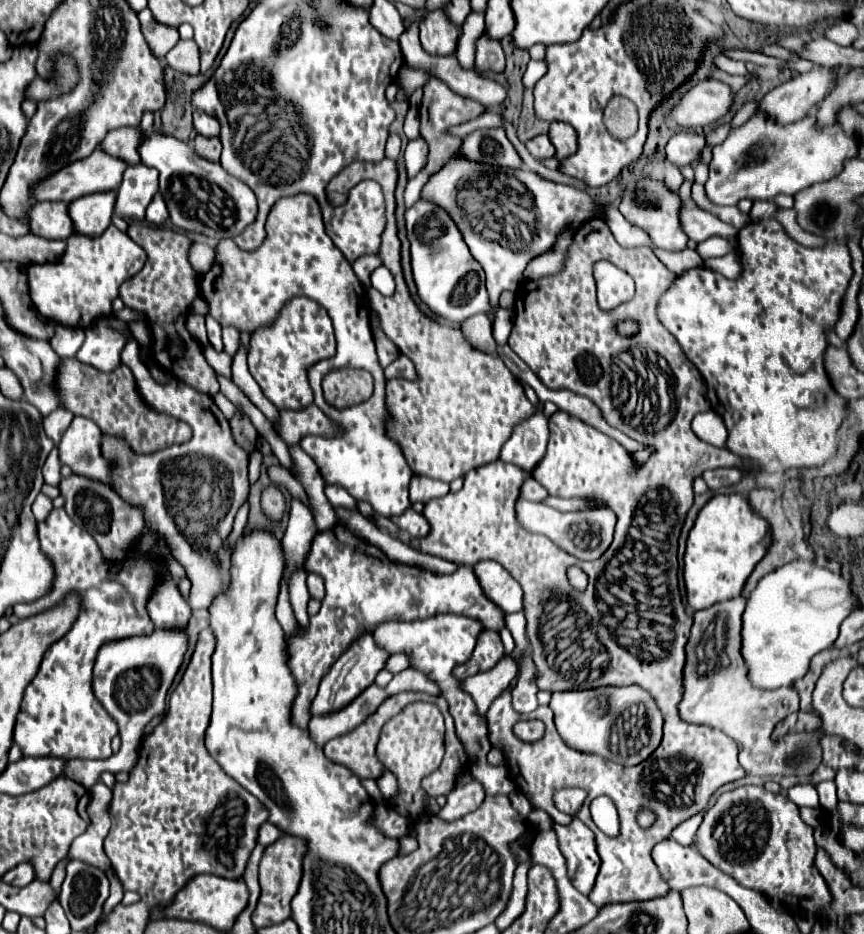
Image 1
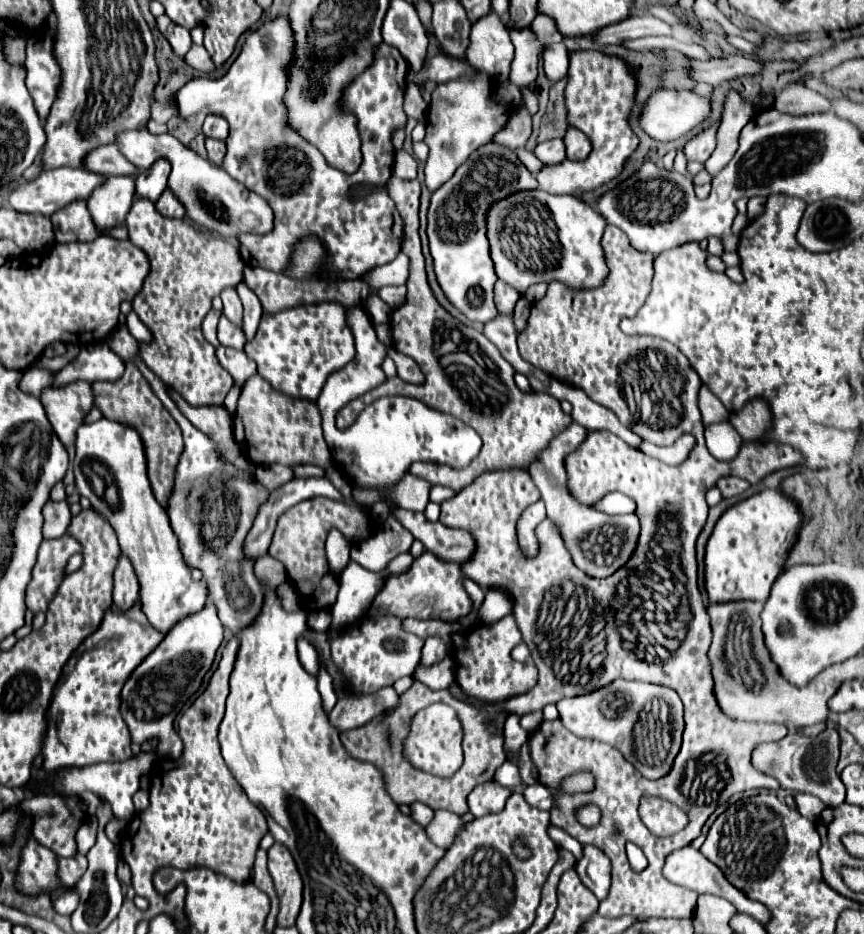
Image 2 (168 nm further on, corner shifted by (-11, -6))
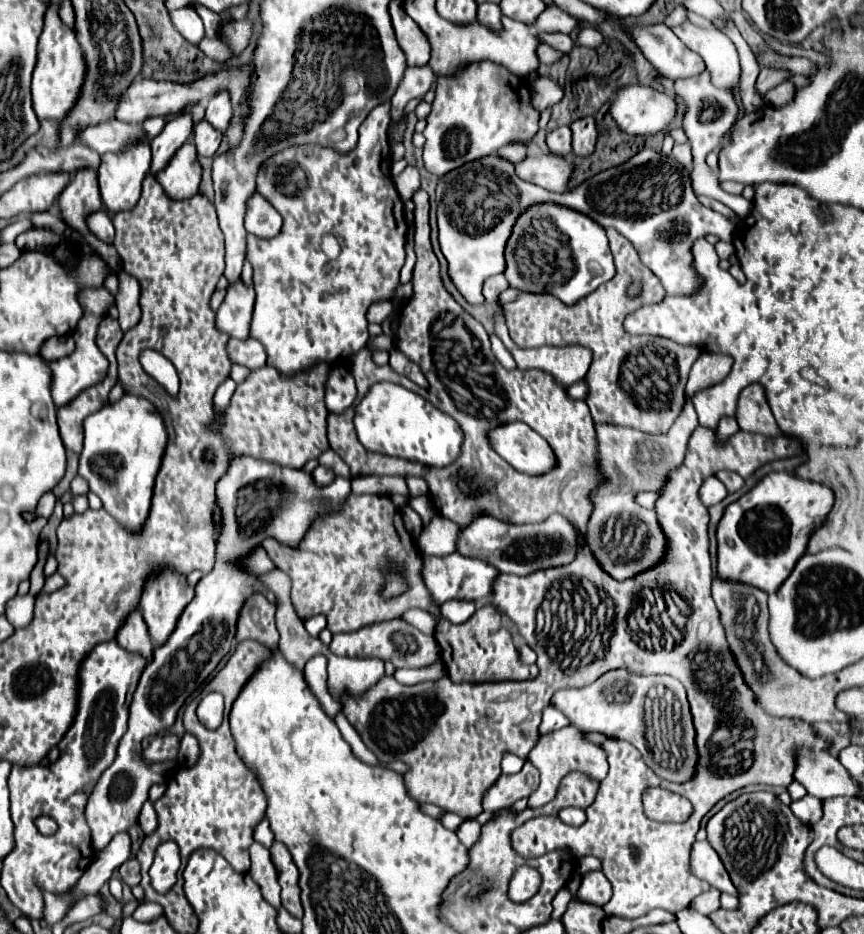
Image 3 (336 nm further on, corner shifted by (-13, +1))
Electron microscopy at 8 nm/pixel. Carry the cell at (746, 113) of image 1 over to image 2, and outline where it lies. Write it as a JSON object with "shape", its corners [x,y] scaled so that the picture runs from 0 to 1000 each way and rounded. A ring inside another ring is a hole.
{"shape":[[[917,89],[898,102],[896,117],[912,123],[935,123],[935,121],[961,121],[963,108],[947,97],[931,93],[928,89]]]}

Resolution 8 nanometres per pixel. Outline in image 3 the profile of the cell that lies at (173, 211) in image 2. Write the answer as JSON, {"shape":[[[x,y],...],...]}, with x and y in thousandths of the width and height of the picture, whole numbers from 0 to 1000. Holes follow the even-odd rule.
{"shape":[[[215,152],[194,173],[190,182],[181,186],[181,193],[188,197],[197,212],[220,212],[229,206],[234,193],[234,178],[229,173],[222,152]]]}

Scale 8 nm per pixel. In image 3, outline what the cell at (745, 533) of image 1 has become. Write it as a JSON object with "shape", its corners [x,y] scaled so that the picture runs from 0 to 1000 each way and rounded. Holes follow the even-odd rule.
{"shape":[[[891,505],[884,510],[870,525],[866,525],[859,533],[847,537],[831,561],[831,617],[845,619],[852,623],[863,623],[868,627],[877,627],[880,632],[894,636],[905,627],[907,619],[919,608],[921,600],[933,591],[933,582],[938,572],[949,565],[963,546],[965,527],[947,516],[928,514],[914,505]]]}

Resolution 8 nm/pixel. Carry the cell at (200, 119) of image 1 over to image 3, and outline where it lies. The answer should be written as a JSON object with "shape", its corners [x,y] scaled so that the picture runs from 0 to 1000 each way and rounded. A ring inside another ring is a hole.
{"shape":[[[255,96],[252,101],[243,103],[241,107],[241,113],[238,113],[238,128],[252,137],[255,141],[259,141],[266,133],[266,126],[269,126],[269,107],[266,107],[266,101],[264,96]]]}

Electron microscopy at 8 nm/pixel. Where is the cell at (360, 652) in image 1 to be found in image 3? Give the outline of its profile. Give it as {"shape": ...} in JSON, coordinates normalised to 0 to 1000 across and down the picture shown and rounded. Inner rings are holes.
{"shape":[[[463,662],[442,668],[431,668],[424,675],[412,675],[410,679],[389,679],[380,694],[384,700],[400,702],[400,704],[433,702],[433,704],[451,707],[458,715],[493,715],[509,707],[509,692],[502,685],[502,681],[488,679],[486,675],[465,666]]]}

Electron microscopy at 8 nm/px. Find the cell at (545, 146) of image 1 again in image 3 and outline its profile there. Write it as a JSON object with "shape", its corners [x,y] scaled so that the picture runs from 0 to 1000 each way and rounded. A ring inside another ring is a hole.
{"shape":[[[648,135],[639,141],[634,141],[634,148],[632,148],[639,165],[646,165],[646,167],[660,167],[662,165],[662,141],[657,135]]]}

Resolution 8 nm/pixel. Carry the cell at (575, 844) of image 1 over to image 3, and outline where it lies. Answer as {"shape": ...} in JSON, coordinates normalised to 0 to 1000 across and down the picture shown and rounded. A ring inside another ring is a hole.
{"shape":[[[681,934],[674,940],[674,946],[669,951],[667,961],[678,968],[699,970],[708,961],[708,949],[699,934]]]}

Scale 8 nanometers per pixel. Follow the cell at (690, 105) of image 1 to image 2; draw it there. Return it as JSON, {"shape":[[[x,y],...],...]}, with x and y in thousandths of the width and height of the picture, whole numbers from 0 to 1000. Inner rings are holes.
{"shape":[[[766,95],[759,102],[752,104],[745,123],[743,123],[743,138],[762,149],[762,151],[780,151],[785,147],[796,145],[803,136],[815,132],[822,125],[824,119],[824,106],[806,102],[803,97],[780,97],[780,95]]]}

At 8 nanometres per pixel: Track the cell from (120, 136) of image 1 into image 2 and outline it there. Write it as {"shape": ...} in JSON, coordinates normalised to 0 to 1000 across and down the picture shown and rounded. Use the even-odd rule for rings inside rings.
{"shape":[[[120,155],[116,160],[109,160],[106,164],[102,164],[100,181],[111,183],[116,187],[148,187],[148,190],[157,190],[160,179],[153,177],[141,164],[139,160],[134,160],[134,155]]]}

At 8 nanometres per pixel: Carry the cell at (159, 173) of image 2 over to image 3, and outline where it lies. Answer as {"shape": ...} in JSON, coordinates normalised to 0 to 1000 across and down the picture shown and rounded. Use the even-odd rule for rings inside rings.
{"shape":[[[211,120],[192,131],[190,139],[174,152],[176,154],[176,180],[174,180],[174,184],[176,186],[185,184],[197,173],[197,169],[204,165],[204,161],[220,148],[222,135],[225,135],[225,131],[222,131],[220,120]]]}

